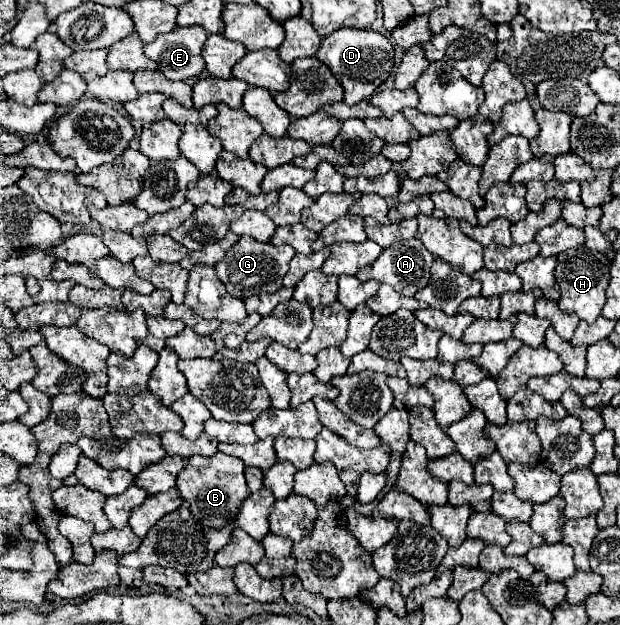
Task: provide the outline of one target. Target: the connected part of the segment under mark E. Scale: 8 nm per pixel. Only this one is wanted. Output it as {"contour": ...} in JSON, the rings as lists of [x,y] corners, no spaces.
{"contour":[[[199,25],[177,27],[145,45],[145,53],[157,63],[157,69],[167,79],[187,81],[191,77],[199,77],[205,71],[205,61],[201,57],[205,39],[207,33]]]}

